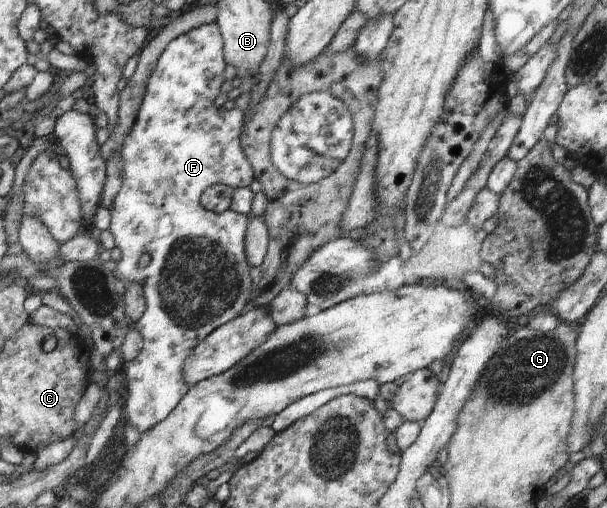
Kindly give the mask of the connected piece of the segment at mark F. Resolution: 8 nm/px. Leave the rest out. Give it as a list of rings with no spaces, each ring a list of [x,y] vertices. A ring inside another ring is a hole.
[[[217,22],[201,25],[183,33],[175,40],[172,40],[165,50],[159,56],[157,64],[147,80],[146,93],[143,97],[143,102],[137,111],[135,122],[129,131],[129,134],[124,138],[122,147],[120,148],[120,157],[122,158],[123,167],[123,182],[119,192],[114,198],[114,203],[111,214],[110,229],[114,236],[116,246],[121,251],[121,258],[113,267],[115,276],[121,284],[123,282],[137,283],[141,286],[144,292],[144,301],[146,307],[144,313],[140,316],[137,325],[138,331],[142,336],[142,351],[133,362],[124,363],[122,373],[124,376],[124,401],[123,401],[123,415],[121,416],[121,424],[126,424],[129,420],[135,428],[138,428],[140,434],[161,422],[187,394],[187,391],[192,387],[186,382],[183,372],[183,363],[188,359],[194,346],[201,342],[207,335],[210,335],[215,329],[218,329],[227,321],[233,320],[241,316],[246,310],[248,303],[248,296],[253,290],[254,284],[249,276],[251,266],[246,259],[246,232],[248,225],[248,218],[235,212],[213,213],[201,206],[200,196],[214,184],[224,184],[238,189],[239,187],[249,187],[254,179],[254,172],[252,164],[243,152],[240,143],[240,129],[244,124],[243,118],[239,117],[241,106],[239,105],[234,112],[223,113],[222,108],[215,106],[215,98],[221,92],[221,84],[225,81],[223,74],[227,68],[226,60],[224,59],[224,42],[223,37]]]

